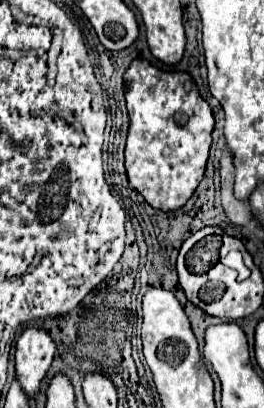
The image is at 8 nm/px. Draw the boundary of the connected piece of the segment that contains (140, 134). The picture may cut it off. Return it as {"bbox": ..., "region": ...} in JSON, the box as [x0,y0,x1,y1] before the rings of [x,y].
{"bbox":[124,59,215,211],"region":[[[135,59],[125,71],[125,99],[127,99],[129,119],[131,119],[124,150],[129,183],[135,191],[139,191],[145,197],[145,201],[151,207],[159,211],[175,211],[187,203],[187,199],[195,193],[197,185],[203,179],[205,163],[211,147],[211,133],[215,125],[213,111],[209,103],[199,95],[189,73],[161,71],[145,59]]]}

